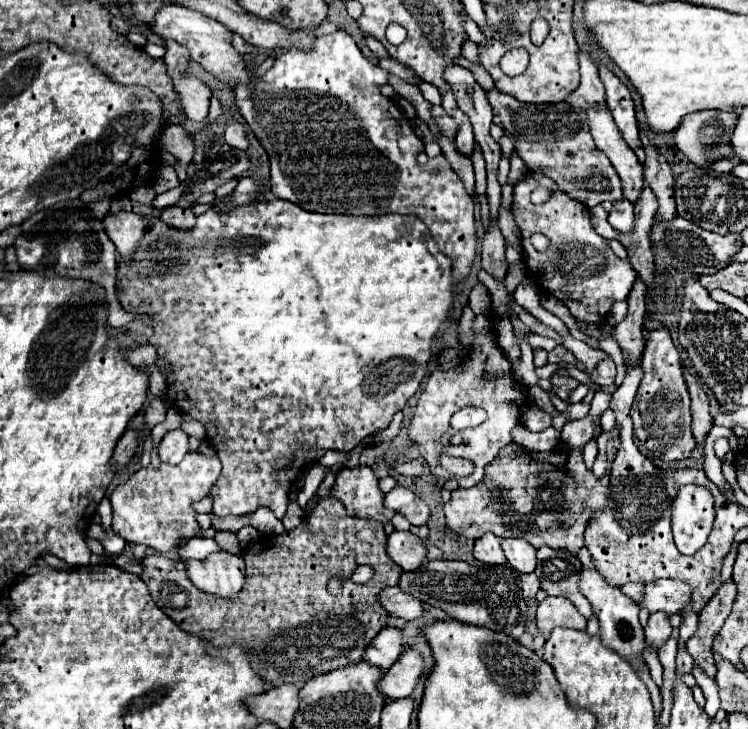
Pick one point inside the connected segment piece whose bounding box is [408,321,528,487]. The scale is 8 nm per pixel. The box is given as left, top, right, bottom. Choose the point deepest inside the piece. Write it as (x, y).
(487, 380)

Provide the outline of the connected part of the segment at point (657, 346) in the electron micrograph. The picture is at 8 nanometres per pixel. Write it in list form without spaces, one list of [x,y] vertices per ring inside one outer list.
[[[666,325],[648,333],[646,349],[642,357],[642,371],[644,371],[644,377],[630,411],[630,417],[634,421],[634,435],[650,453],[664,457],[666,461],[686,459],[696,447],[696,441],[690,429],[690,423],[692,423],[690,393],[682,373],[682,361],[680,361],[678,349],[674,347],[670,329]]]

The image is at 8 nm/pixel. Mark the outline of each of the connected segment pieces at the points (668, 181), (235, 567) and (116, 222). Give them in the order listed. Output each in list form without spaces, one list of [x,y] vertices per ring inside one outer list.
[[[640,129],[640,139],[642,147],[646,151],[646,161],[644,161],[644,181],[654,189],[654,195],[658,197],[658,217],[670,219],[676,215],[676,205],[674,205],[674,175],[670,171],[670,165],[666,157],[650,143],[646,137],[646,131]]]
[[[228,551],[208,555],[204,561],[186,559],[188,579],[204,593],[234,597],[244,585],[244,559]]]
[[[120,211],[116,215],[112,215],[112,213],[106,215],[104,229],[106,229],[108,237],[112,239],[112,243],[116,245],[118,253],[122,257],[132,257],[136,253],[136,249],[140,247],[140,241],[146,233],[146,223],[136,213]]]

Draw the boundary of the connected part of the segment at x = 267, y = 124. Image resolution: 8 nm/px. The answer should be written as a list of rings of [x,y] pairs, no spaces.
[[[162,5],[148,27],[152,35],[158,35],[164,41],[172,39],[178,45],[186,47],[194,61],[234,87],[238,111],[270,157],[270,185],[276,197],[292,201],[306,211],[318,213],[418,215],[432,229],[430,233],[438,239],[442,253],[454,261],[456,283],[460,283],[468,275],[472,259],[476,255],[474,199],[466,193],[460,175],[452,169],[444,155],[428,159],[426,165],[418,165],[416,157],[424,151],[422,139],[414,133],[412,121],[396,105],[396,101],[384,97],[378,91],[388,83],[388,71],[384,71],[380,65],[370,63],[362,55],[356,41],[342,27],[332,35],[316,37],[310,49],[292,47],[284,51],[274,59],[272,69],[260,81],[254,81],[250,73],[244,73],[238,57],[226,57],[226,53],[238,53],[230,45],[232,31],[198,11],[190,11],[180,5]]]

